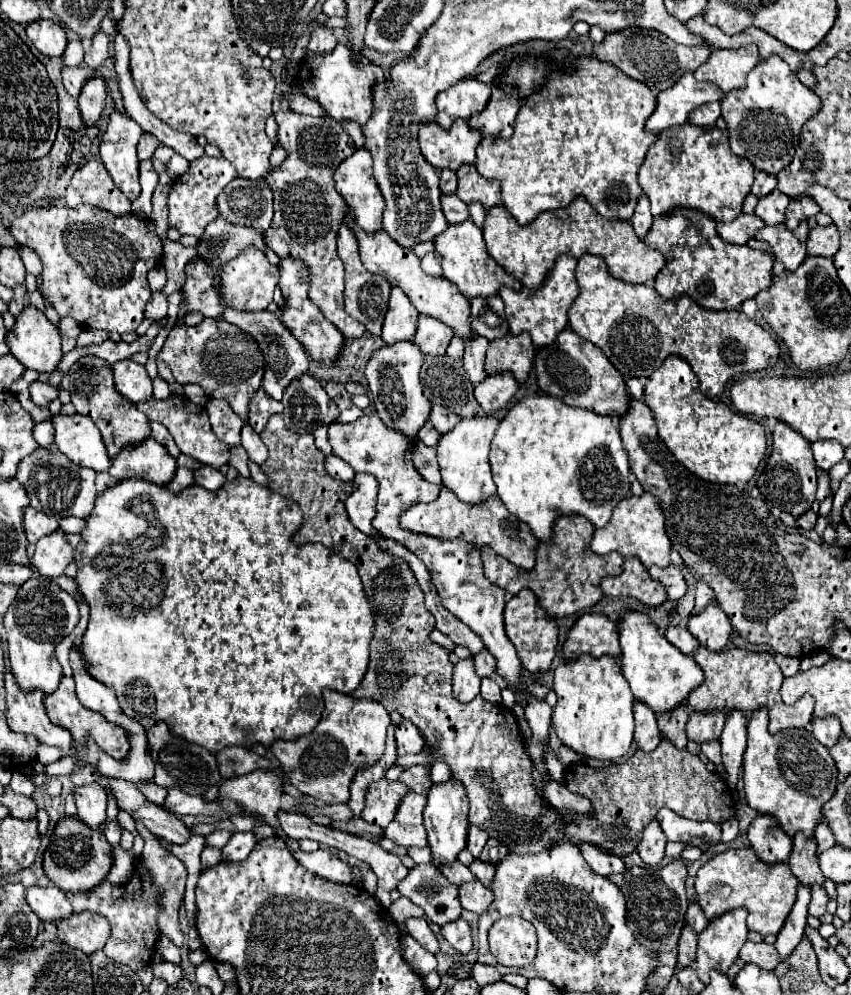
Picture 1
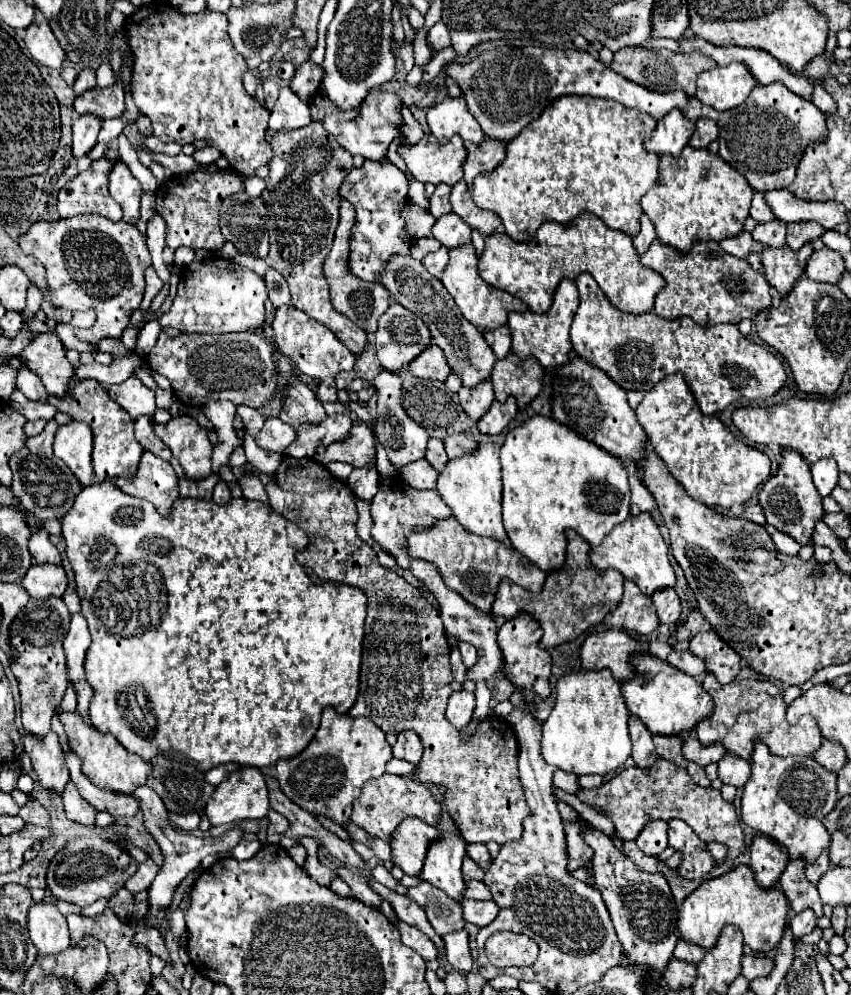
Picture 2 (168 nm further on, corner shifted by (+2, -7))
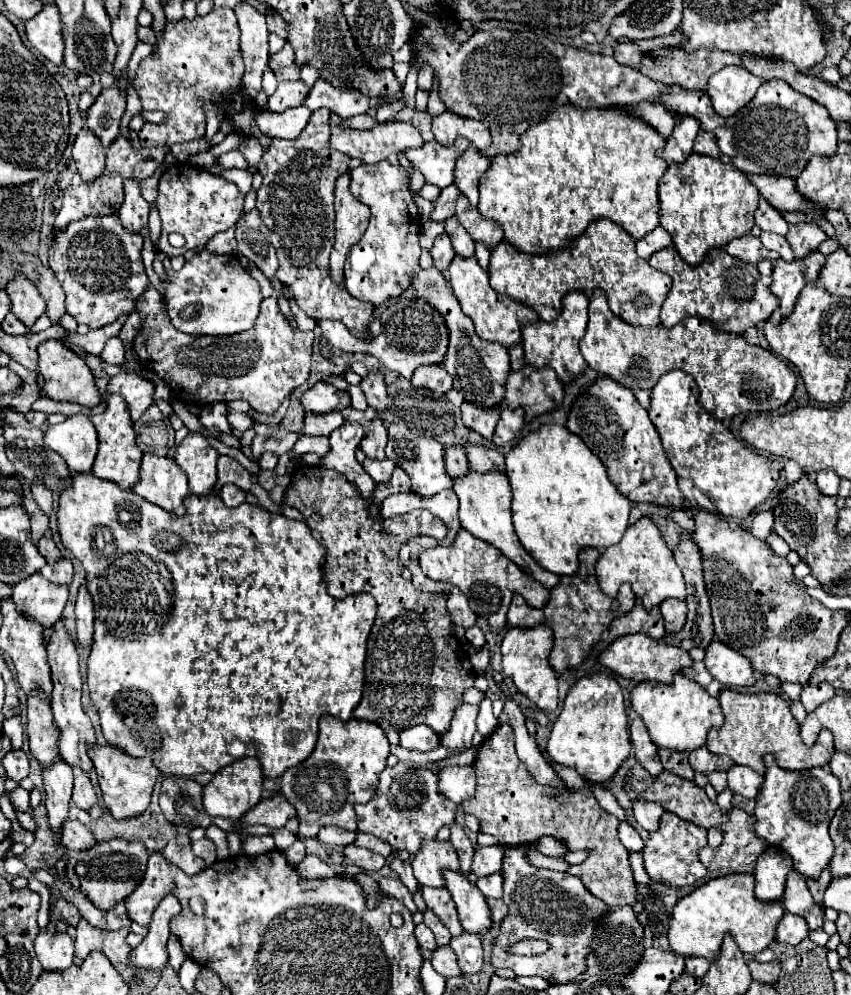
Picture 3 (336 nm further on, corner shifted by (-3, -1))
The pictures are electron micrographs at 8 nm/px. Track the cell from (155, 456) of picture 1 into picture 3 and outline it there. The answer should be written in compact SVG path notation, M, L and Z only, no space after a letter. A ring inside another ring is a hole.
M144 454L140 480L132 490L144 500L176 516L182 516L186 512L182 500L188 494L188 480L170 458Z

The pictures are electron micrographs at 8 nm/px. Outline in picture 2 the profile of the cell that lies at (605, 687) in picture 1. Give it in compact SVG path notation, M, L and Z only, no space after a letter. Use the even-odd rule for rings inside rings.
M609 670L577 672L559 678L557 704L543 724L541 754L547 764L565 772L601 774L623 766L631 756L631 738L627 730L629 710L621 696L621 688Z

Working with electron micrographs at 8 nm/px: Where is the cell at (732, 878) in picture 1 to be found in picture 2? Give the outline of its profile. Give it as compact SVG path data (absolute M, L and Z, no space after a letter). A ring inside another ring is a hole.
M737 866L735 870L703 882L695 892L691 892L685 902L679 908L679 940L691 942L701 946L703 950L709 950L715 946L723 926L733 924L743 932L743 942L751 950L769 952L773 950L787 926L787 898L781 894L781 888L769 888L763 890L755 878L749 866Z

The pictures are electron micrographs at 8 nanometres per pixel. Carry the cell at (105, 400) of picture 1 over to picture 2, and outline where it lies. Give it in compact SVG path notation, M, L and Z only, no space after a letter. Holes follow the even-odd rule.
M97 380L77 382L75 388L71 388L67 400L49 398L49 404L53 404L57 410L69 414L73 420L83 420L83 422L87 422L91 426L91 430L93 430L93 456L91 458L93 458L95 478L99 478L99 480L111 480L111 478L133 478L135 476L139 458L143 454L143 448L139 448L139 442L133 436L133 420L131 420L131 416L127 416L127 412L123 412L123 408L119 408L119 404L115 404L107 396L107 390Z

